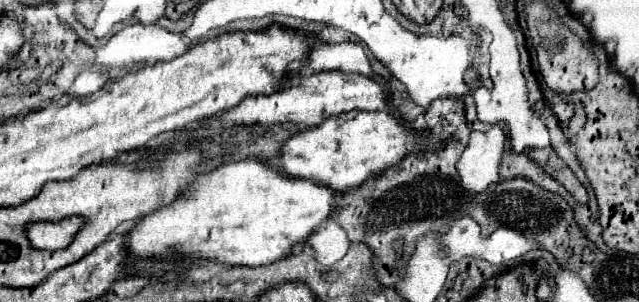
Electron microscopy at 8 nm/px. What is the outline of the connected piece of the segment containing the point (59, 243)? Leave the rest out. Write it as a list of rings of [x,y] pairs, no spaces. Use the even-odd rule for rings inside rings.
[[[77,215],[57,223],[29,223],[27,239],[35,249],[57,251],[57,249],[69,247],[69,243],[75,239],[75,235],[83,225],[85,225],[83,217],[77,217]]]

